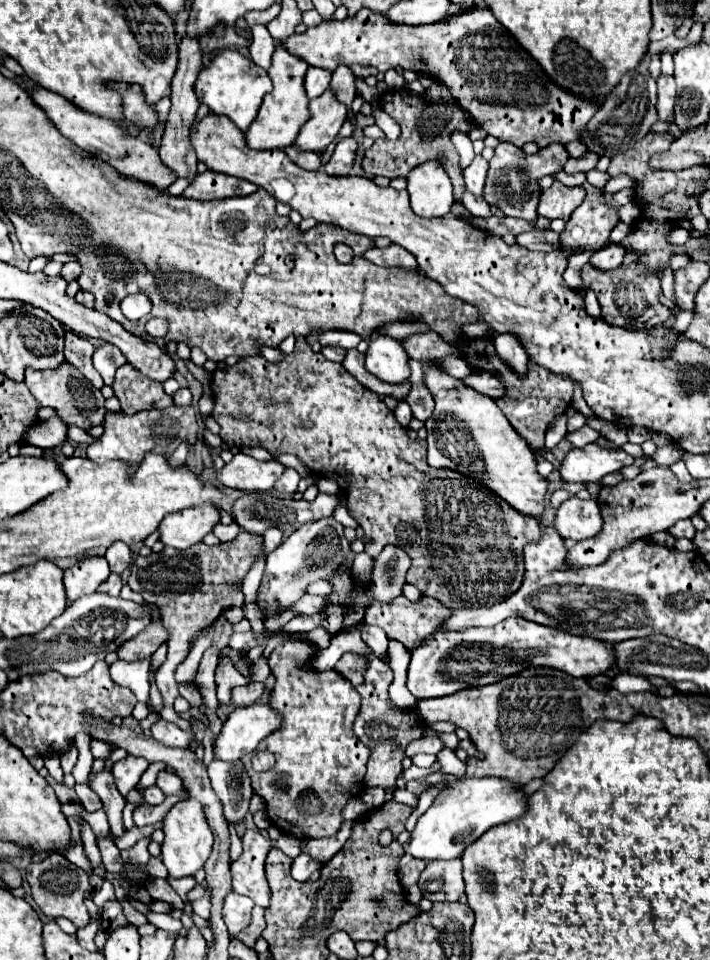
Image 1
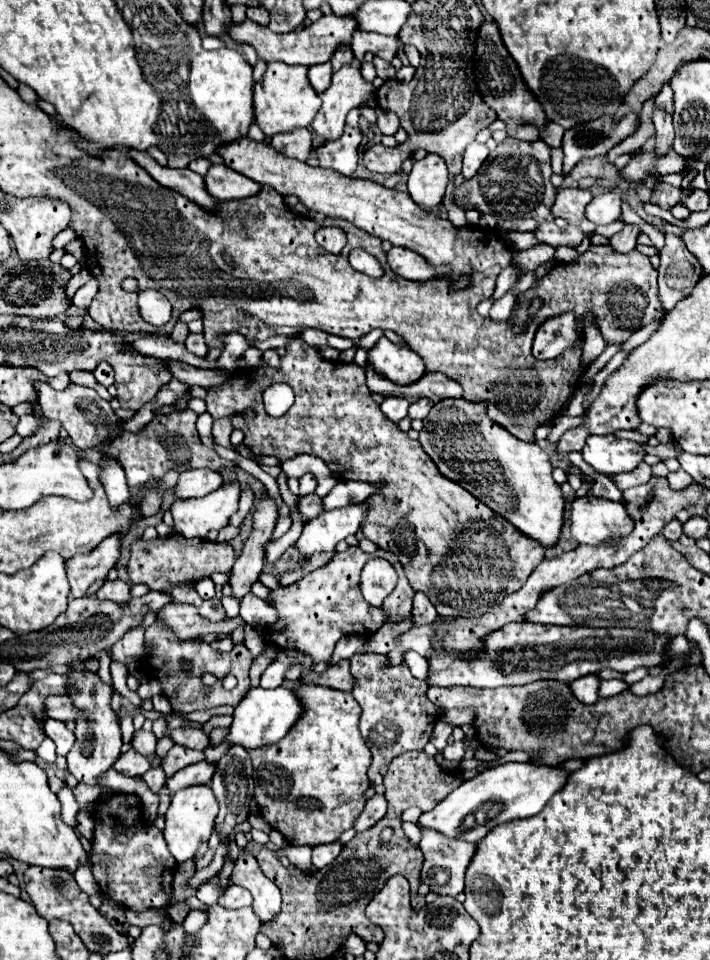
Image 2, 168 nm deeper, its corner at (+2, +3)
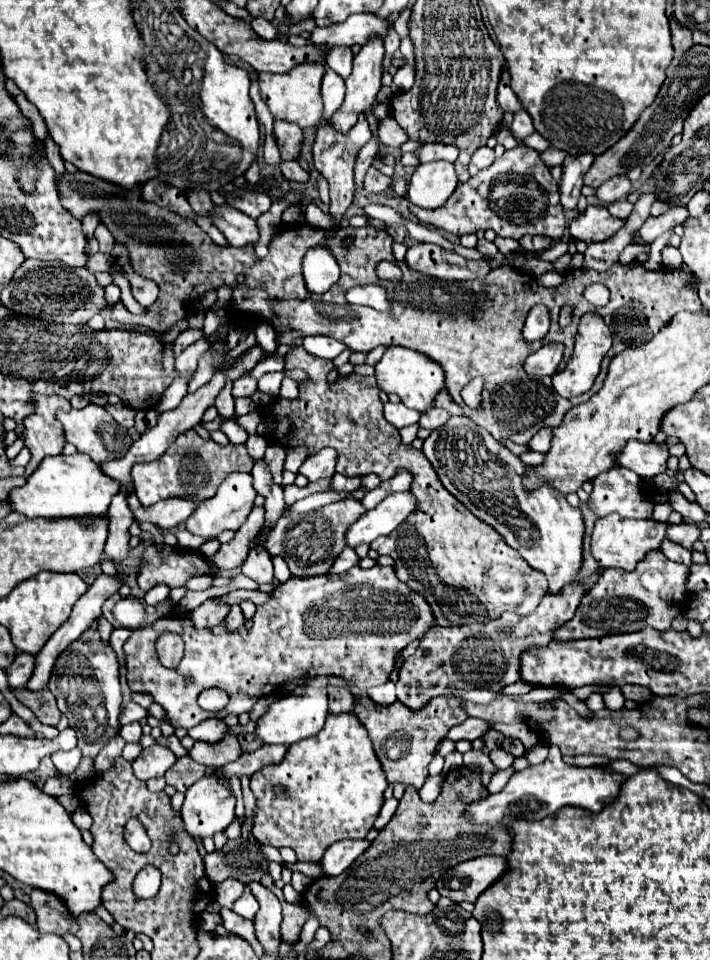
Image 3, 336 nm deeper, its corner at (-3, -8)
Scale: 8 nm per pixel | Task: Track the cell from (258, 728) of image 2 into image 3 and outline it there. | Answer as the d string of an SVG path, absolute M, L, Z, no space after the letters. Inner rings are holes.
M311 685L297 687L295 691L287 694L287 697L273 701L269 711L257 723L257 737L267 745L271 743L293 745L301 739L307 739L319 733L327 719L327 701L329 701L327 687L311 687Z

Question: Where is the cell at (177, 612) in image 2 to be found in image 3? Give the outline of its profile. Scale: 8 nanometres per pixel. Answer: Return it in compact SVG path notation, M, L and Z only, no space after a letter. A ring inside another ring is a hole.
M207 599L197 609L193 609L189 617L195 623L195 627L213 627L213 625L219 625L227 617L229 609L231 607L219 599Z

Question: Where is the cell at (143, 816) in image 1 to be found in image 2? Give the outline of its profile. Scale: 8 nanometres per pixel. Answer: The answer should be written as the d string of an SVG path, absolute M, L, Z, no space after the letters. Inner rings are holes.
M206 760L190 764L190 766L178 770L174 776L170 776L166 780L166 788L170 790L170 796L172 796L180 788L188 788L188 786L196 786L196 784L206 784L208 786L208 780L212 778L212 772L214 772L214 764L208 764Z

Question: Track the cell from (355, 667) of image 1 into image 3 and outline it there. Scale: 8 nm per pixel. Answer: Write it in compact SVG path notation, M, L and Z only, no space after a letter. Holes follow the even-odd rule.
M329 687L329 713L349 713L355 707L355 699L347 689L341 687Z

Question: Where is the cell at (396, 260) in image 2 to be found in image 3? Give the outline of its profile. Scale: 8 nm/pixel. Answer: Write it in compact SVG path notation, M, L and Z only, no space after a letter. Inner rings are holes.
M433 243L411 245L405 259L409 267L415 271L451 281L479 279L491 271L491 265L487 261L471 261L457 255L455 251L447 251Z

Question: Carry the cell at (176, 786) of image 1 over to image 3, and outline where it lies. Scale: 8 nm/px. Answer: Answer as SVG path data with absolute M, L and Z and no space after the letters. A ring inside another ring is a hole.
M129 723L129 725L123 725L119 735L127 741L127 743L139 743L139 737L141 737L141 725L139 723Z

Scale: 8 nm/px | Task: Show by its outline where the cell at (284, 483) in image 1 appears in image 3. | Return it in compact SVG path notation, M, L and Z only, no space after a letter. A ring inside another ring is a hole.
M331 447L321 449L319 453L311 455L303 465L301 465L301 475L305 475L309 481L317 479L329 479L335 475L335 463L337 463L337 451Z

